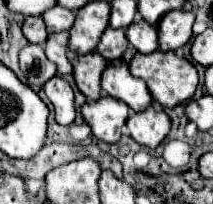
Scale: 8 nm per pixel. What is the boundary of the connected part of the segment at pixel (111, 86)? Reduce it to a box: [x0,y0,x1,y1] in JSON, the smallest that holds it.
[102,59,152,111]

